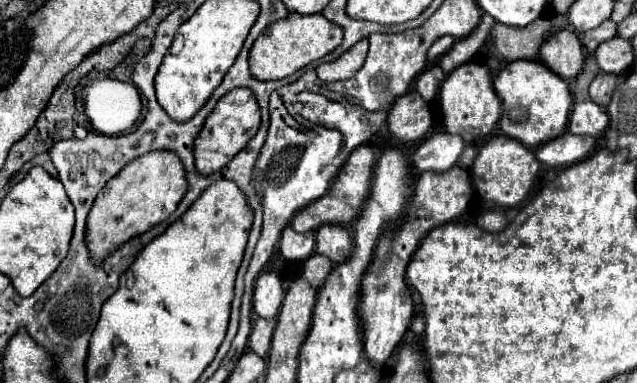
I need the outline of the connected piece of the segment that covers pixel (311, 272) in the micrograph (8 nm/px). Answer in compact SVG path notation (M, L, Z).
M312 254L302 264L302 278L306 282L310 282L312 288L320 288L322 282L326 280L326 276L330 274L330 270L332 270L332 262L330 260L322 258L320 254Z

